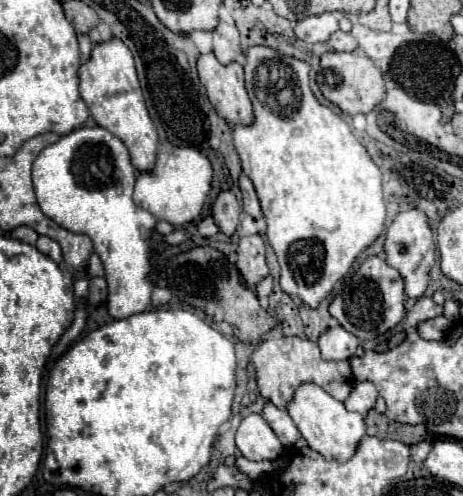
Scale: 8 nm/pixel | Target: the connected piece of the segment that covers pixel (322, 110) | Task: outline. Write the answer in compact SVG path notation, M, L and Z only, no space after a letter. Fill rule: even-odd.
M265 45L249 47L247 53L245 53L245 87L247 87L249 99L253 103L255 117L253 117L253 123L249 123L249 125L233 125L233 145L235 145L235 151L241 159L243 173L253 181L257 197L261 201L261 209L263 209L263 215L265 215L265 221L267 221L267 233L265 235L267 235L267 239L269 239L269 243L271 243L271 247L273 247L273 251L279 259L279 265L281 265L281 287L283 287L283 291L289 293L291 297L297 295L309 307L317 307L319 301L325 299L333 291L333 285L343 275L347 275L353 261L381 235L383 223L385 223L385 199L383 199L383 191L381 191L381 171L379 171L379 167L373 163L373 159L369 157L363 143L351 133L349 125L335 111L331 111L329 107L321 105L317 101L317 97L313 95L313 91L309 87L309 71L311 71L309 63L305 63L301 59L295 59L291 55L283 55L277 49L271 49L271 47L265 47Z

